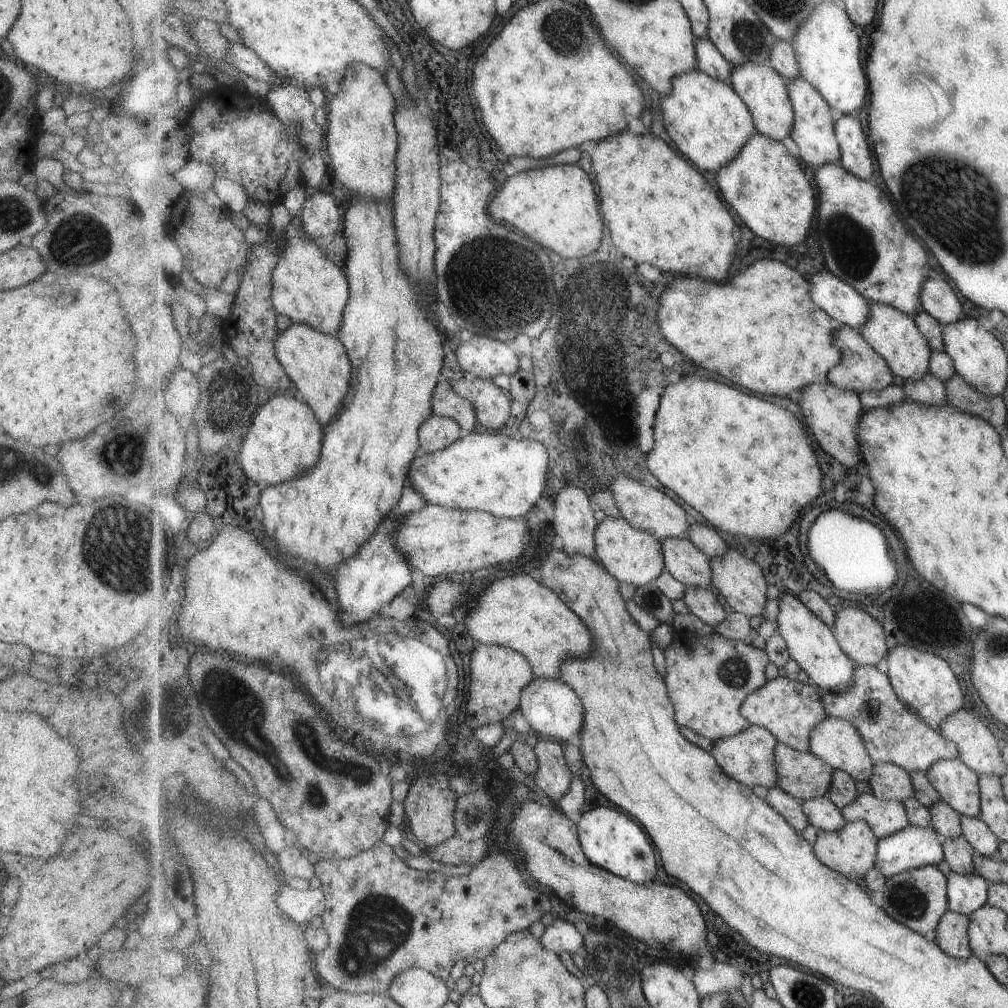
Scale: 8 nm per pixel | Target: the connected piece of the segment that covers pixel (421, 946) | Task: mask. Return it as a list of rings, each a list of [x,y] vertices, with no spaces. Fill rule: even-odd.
[[[379,841],[373,848],[358,853],[357,856],[347,857],[342,859],[323,859],[315,864],[316,876],[321,880],[321,888],[326,896],[326,907],[321,917],[323,918],[322,926],[329,933],[330,943],[329,946],[316,954],[316,974],[328,982],[337,991],[345,991],[353,994],[369,993],[372,995],[388,994],[388,990],[392,987],[393,979],[410,968],[424,968],[435,976],[441,977],[443,980],[449,978],[452,966],[455,966],[459,960],[472,961],[477,958],[482,959],[484,962],[488,956],[491,956],[496,948],[503,944],[508,939],[509,935],[514,932],[522,931],[531,928],[537,920],[541,921],[542,918],[551,912],[553,904],[551,898],[543,892],[535,892],[527,880],[523,878],[523,874],[519,872],[517,860],[511,858],[509,854],[497,854],[494,852],[488,854],[473,868],[468,875],[457,876],[447,875],[438,871],[422,871],[407,866],[404,860],[395,854],[395,850],[384,841]]]

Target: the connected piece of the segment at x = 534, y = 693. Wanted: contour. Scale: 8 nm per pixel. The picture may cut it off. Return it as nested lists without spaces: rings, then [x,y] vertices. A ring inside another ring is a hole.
[[[535,677],[522,692],[520,709],[531,723],[533,733],[539,737],[553,738],[565,744],[577,741],[584,723],[584,706],[581,697],[565,681],[553,677]]]

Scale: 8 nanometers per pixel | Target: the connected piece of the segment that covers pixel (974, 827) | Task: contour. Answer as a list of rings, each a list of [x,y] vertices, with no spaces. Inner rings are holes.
[[[960,815],[960,827],[973,852],[984,857],[996,857],[999,843],[997,837],[978,816]]]

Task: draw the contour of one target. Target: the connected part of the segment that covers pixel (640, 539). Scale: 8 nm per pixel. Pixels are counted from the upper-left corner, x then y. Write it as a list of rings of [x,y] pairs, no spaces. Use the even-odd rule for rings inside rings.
[[[624,516],[606,517],[598,524],[595,558],[603,564],[611,576],[636,588],[658,579],[666,568],[663,542],[651,533],[635,528]]]

